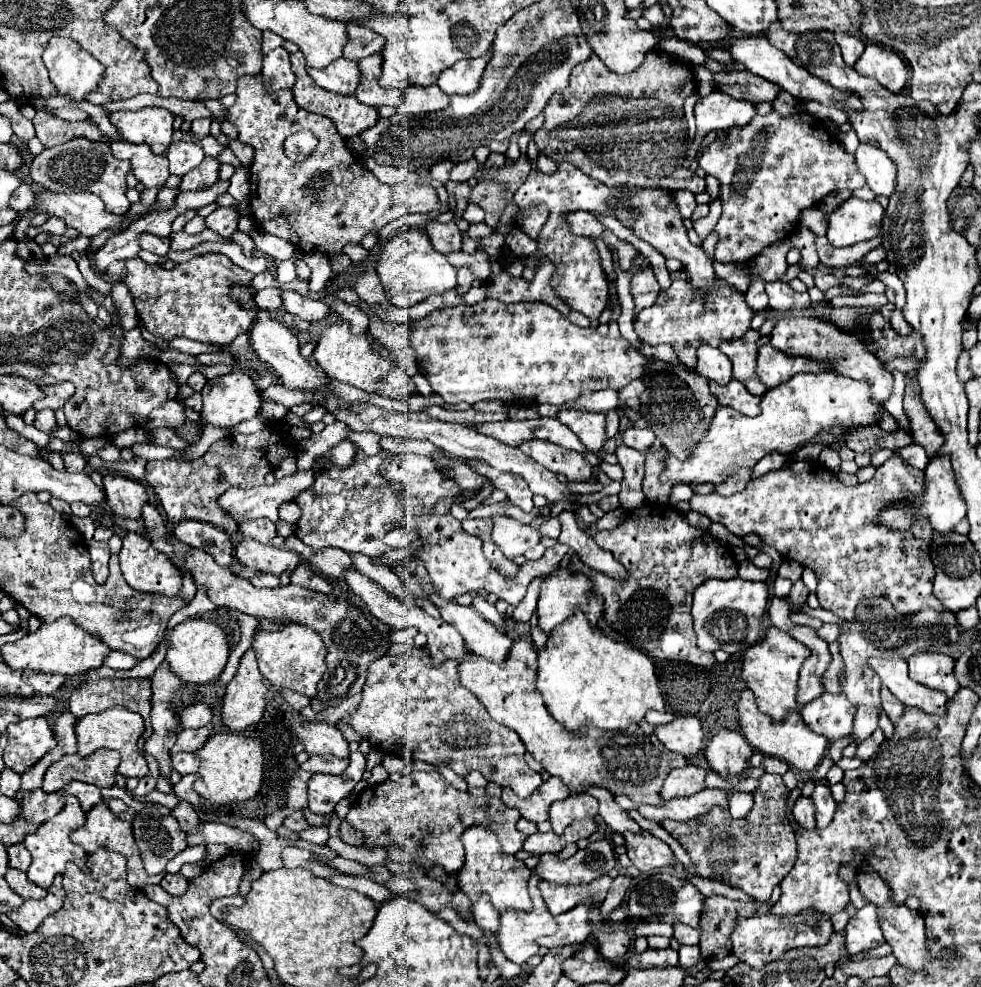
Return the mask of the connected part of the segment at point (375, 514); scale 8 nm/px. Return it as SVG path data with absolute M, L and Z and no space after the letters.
M357 449L353 469L325 469L325 473L317 473L317 481L305 489L301 497L295 497L303 511L295 535L313 549L339 547L369 557L389 553L391 547L383 543L383 537L393 529L393 521L401 517L401 505L397 505L397 489L389 489L379 477L381 457L387 455L387 451L379 451L377 455L367 457Z

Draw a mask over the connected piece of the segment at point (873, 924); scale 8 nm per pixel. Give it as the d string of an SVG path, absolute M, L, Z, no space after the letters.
M868 903L867 907L859 909L853 915L845 929L845 941L847 941L847 951L851 955L857 955L863 949L873 949L885 943L877 921L877 907Z

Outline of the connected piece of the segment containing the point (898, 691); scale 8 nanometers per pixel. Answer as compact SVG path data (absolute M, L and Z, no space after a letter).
M873 659L869 661L875 673L881 677L881 683L907 707L917 707L925 713L945 717L947 713L947 695L937 689L927 689L925 685L913 681L907 673L905 659Z

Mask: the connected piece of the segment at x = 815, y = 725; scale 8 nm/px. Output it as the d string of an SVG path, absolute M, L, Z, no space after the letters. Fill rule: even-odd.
M825 691L819 699L803 707L801 717L811 731L823 735L829 743L833 743L853 731L849 729L849 723L853 721L855 713L845 695L831 695Z

